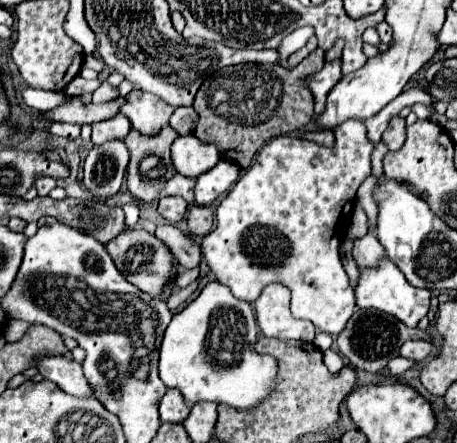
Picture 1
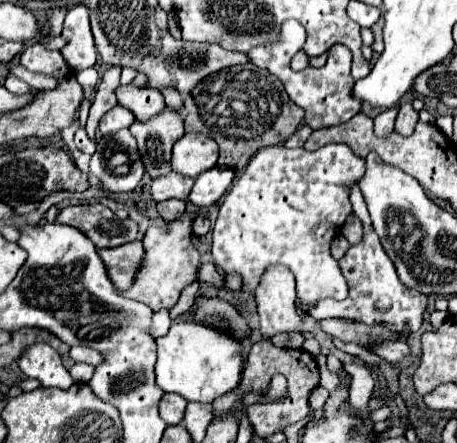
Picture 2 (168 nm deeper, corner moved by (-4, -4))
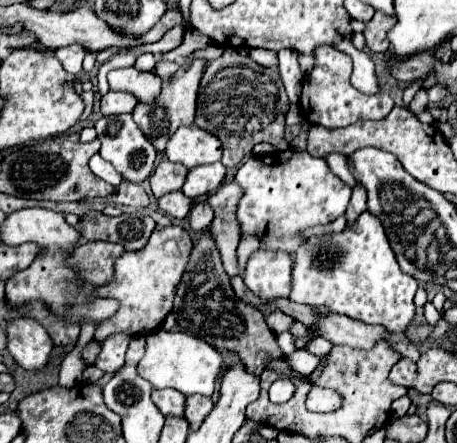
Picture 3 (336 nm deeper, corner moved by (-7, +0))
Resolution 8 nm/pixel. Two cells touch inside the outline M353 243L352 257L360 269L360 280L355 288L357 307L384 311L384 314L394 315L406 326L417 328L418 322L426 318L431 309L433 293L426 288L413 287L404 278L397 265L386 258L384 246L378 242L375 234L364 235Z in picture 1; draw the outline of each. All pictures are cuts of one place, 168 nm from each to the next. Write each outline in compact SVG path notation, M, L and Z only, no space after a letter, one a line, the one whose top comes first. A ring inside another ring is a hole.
M375 234L364 235L353 243L352 257L360 270L377 269L379 261L386 258L384 246L378 242Z
M385 258L379 261L377 269L360 270L359 272L360 280L355 288L357 307L384 311L384 314L394 315L396 319L411 328L417 328L418 322L428 315L431 309L430 298L433 297L433 293L426 288L413 287L390 259Z

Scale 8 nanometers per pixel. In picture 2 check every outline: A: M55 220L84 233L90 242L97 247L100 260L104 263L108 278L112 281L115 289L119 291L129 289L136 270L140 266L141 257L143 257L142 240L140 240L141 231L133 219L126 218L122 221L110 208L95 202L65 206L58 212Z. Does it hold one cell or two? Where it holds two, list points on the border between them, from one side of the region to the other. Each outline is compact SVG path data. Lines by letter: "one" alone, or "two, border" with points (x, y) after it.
A: two, border (139, 239), (118, 246), (97, 249)

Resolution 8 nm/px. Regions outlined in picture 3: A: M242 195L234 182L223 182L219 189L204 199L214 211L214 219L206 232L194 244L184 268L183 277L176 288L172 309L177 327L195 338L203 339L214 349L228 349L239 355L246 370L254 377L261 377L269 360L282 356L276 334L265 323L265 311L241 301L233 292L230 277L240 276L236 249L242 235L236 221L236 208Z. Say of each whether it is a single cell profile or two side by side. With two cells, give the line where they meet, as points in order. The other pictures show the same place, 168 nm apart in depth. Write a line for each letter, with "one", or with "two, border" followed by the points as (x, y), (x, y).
A: two, border (207, 231), (210, 233), (217, 248), (223, 269), (230, 276)

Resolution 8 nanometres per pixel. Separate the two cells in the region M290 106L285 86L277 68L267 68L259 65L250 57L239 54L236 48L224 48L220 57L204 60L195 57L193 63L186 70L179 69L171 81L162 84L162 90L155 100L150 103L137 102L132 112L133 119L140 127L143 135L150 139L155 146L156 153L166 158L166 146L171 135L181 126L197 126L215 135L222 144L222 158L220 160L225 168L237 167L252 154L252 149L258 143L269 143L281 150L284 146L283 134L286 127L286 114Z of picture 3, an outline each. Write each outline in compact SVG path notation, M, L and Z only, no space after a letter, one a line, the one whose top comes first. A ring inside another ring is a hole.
M224 48L216 59L206 60L206 67L200 79L196 100L196 116L194 126L200 127L215 135L222 144L222 158L225 168L237 167L252 154L252 149L258 143L269 143L281 150L284 146L283 134L286 127L286 114L290 106L285 86L277 68L267 68L259 65L250 57L239 54L236 48Z
M195 57L190 67L186 70L179 69L169 83L162 84L162 90L155 100L150 103L137 102L132 112L133 119L143 135L150 139L150 143L156 148L156 153L163 158L166 158L165 150L171 135L181 126L194 126L198 87L205 67L206 60Z

